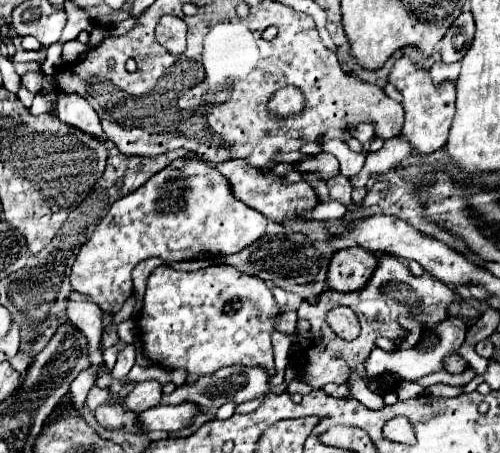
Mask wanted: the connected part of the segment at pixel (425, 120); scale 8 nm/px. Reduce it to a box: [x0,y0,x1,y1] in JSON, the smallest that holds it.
[390,56,456,156]

